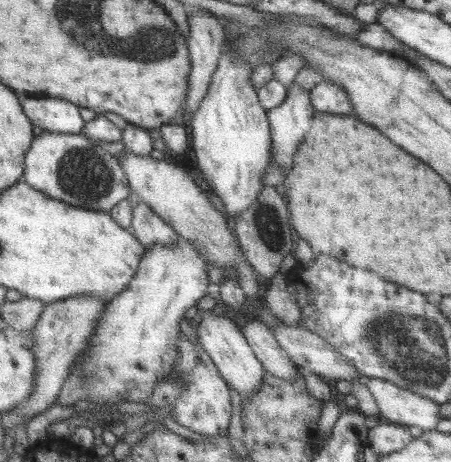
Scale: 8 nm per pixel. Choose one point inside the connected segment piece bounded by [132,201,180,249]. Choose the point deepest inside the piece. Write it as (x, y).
(150, 229)

